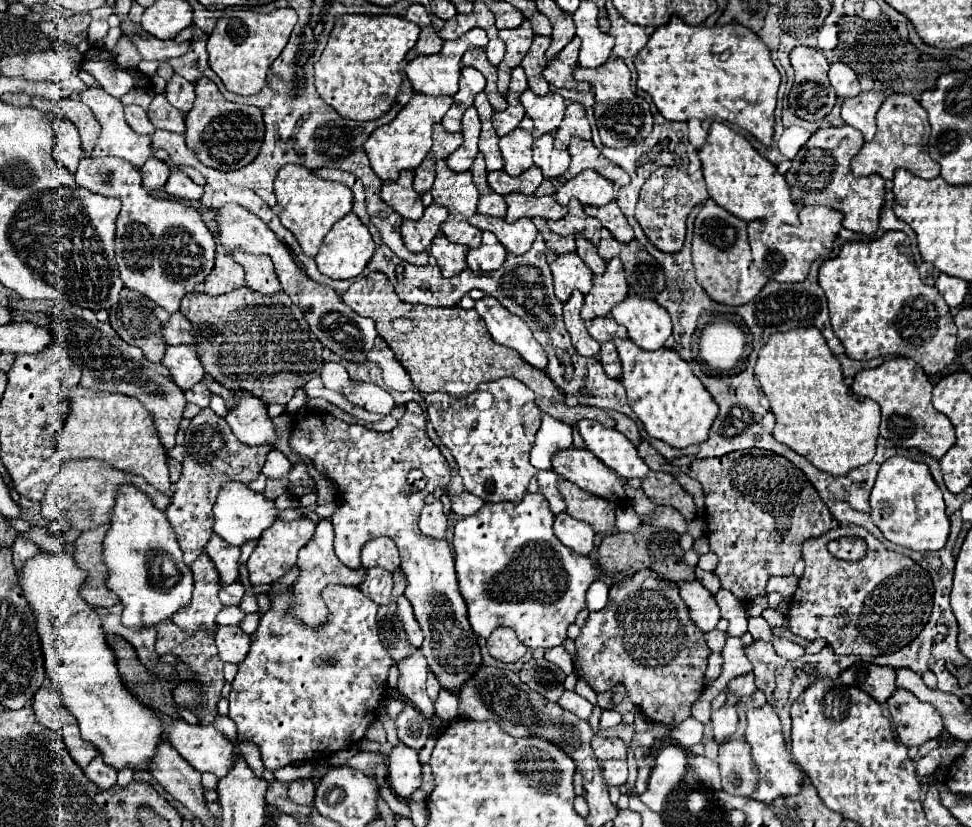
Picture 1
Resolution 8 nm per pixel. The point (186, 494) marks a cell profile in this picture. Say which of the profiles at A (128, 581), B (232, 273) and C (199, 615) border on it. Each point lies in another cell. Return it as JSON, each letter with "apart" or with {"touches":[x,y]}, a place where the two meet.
{"A":{"touches":[176,538]},"B":"apart","C":{"touches":[196,558]}}

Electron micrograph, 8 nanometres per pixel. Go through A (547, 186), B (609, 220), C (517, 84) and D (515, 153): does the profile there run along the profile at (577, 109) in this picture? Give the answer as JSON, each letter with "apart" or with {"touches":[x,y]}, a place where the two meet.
{"A":"apart","B":"apart","C":"apart","D":"apart"}

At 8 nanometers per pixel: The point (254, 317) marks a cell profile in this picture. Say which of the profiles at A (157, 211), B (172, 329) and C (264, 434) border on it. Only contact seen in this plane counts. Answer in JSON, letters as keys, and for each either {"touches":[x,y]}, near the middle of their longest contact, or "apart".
{"A":{"touches":[184,296]},"B":{"touches":[190,323]},"C":{"touches":[255,395]}}

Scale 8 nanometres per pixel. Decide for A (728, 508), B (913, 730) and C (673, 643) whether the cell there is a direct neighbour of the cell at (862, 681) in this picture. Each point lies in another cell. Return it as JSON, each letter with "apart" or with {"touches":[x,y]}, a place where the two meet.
{"A":"apart","B":{"touches":[891,695]},"C":"apart"}

